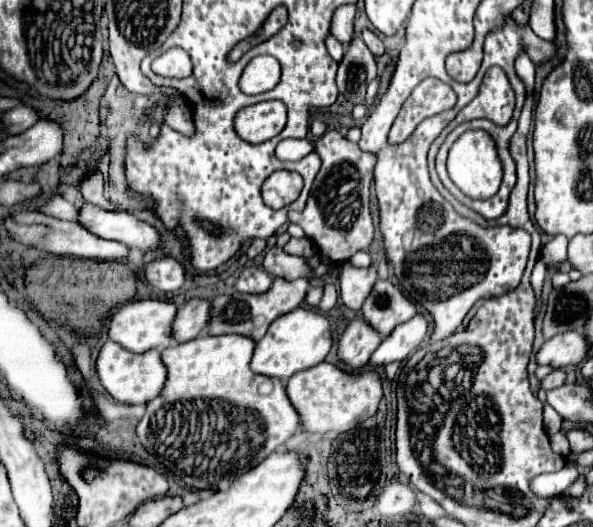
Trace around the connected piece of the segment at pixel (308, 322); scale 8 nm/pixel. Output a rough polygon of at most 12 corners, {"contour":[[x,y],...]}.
{"contour":[[298,307],[258,341],[252,371],[288,381],[326,359],[330,321]]}

